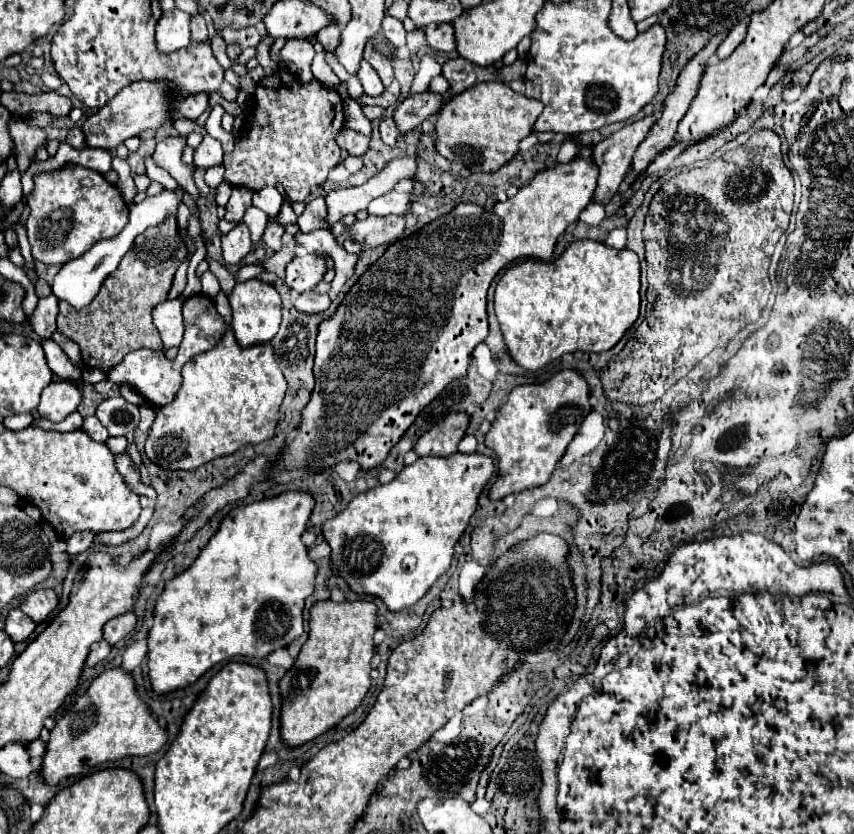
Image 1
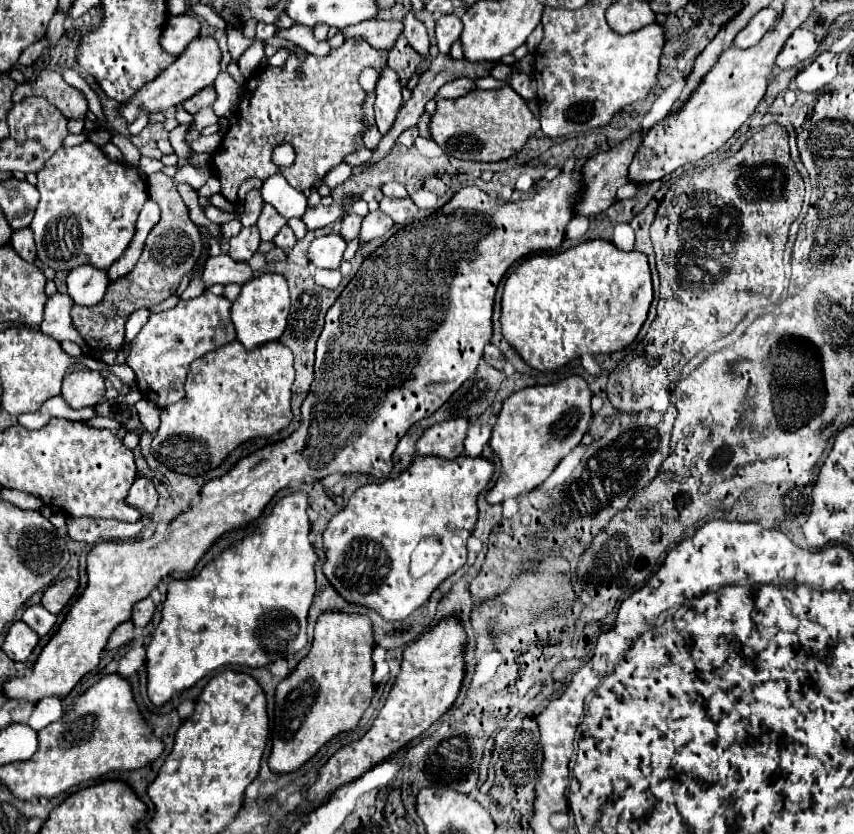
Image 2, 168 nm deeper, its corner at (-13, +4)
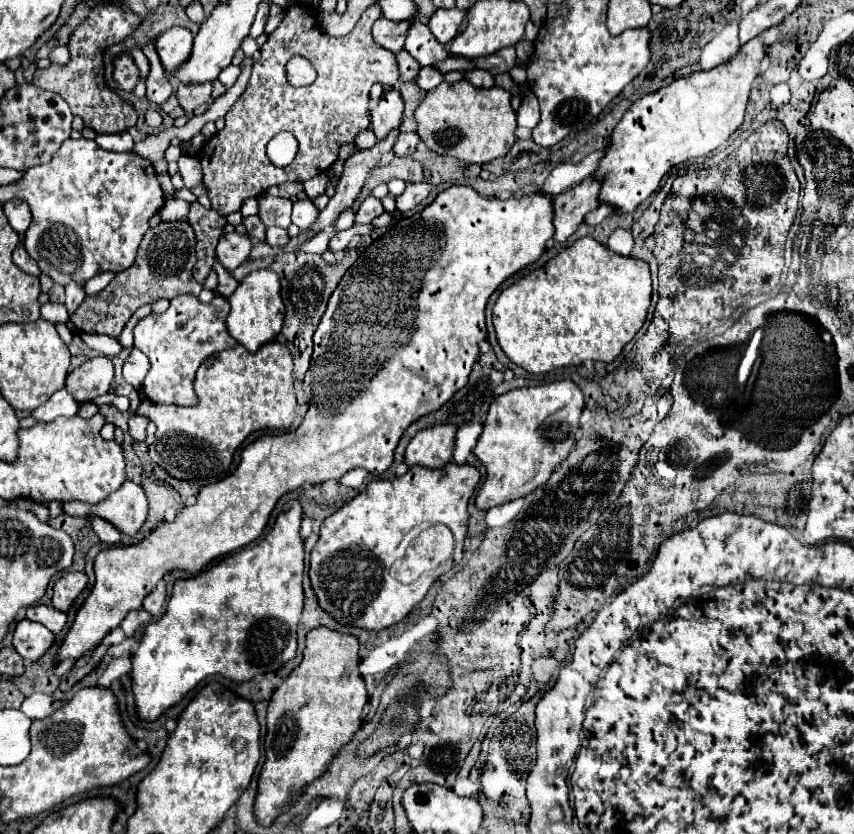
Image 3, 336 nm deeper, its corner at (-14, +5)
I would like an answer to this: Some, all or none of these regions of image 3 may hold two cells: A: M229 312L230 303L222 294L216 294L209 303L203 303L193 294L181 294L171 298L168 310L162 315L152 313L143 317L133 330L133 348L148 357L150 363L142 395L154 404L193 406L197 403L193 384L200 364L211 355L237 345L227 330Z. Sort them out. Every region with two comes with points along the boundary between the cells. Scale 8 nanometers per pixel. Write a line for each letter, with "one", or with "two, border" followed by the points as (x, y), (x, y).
A: one

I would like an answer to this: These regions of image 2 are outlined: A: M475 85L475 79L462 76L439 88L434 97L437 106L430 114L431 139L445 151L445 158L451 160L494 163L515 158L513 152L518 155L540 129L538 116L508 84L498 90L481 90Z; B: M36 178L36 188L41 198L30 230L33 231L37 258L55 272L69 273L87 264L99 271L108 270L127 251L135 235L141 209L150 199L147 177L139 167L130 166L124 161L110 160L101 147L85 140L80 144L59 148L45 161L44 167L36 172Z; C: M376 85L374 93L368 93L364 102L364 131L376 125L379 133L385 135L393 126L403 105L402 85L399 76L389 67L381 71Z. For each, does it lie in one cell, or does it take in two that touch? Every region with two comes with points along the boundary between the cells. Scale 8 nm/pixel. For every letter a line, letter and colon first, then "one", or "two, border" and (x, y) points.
A: two, border (476, 89), (453, 99), (447, 97), (437, 101)
B: one
C: two, border (375, 93), (373, 100), (374, 124)

